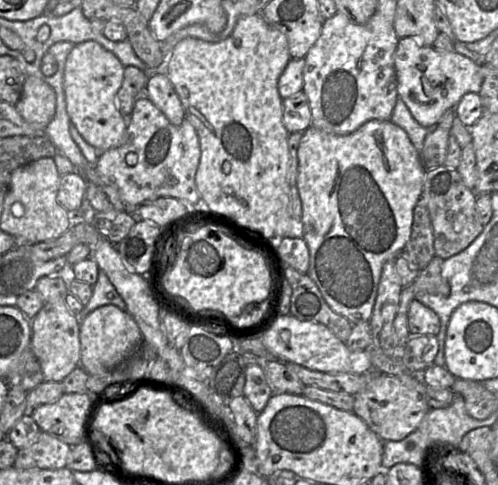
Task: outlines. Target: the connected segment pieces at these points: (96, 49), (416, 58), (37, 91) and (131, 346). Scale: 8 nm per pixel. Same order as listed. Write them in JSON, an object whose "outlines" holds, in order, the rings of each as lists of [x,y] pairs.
{"outlines":[[[[95,41],[75,44],[64,66],[66,110],[71,123],[98,152],[123,145],[127,141],[127,117],[117,106],[125,66],[118,57]]],[[[413,37],[399,39],[393,64],[397,78],[398,97],[403,100],[415,120],[424,127],[439,123],[442,115],[455,107],[469,93],[482,87],[482,65],[456,52],[440,51]]],[[[29,76],[15,107],[33,127],[44,130],[56,112],[55,90],[44,79]]],[[[104,305],[88,313],[80,324],[80,362],[88,375],[111,371],[144,345],[140,329],[133,317],[114,305]]]]}

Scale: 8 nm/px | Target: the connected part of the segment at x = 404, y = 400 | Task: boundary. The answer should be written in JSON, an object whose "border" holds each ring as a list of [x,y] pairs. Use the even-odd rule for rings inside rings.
{"border":[[[377,374],[363,391],[354,396],[352,412],[382,441],[400,441],[416,430],[429,410],[423,395],[409,389],[394,376]]]}

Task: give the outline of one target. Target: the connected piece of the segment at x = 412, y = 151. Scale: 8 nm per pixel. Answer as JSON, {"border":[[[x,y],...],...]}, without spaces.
{"border":[[[370,120],[347,135],[327,133],[310,126],[303,132],[297,157],[302,238],[310,254],[307,275],[335,313],[353,325],[369,323],[383,266],[402,254],[410,238],[413,212],[421,198],[427,170],[405,130],[390,120]]]}

